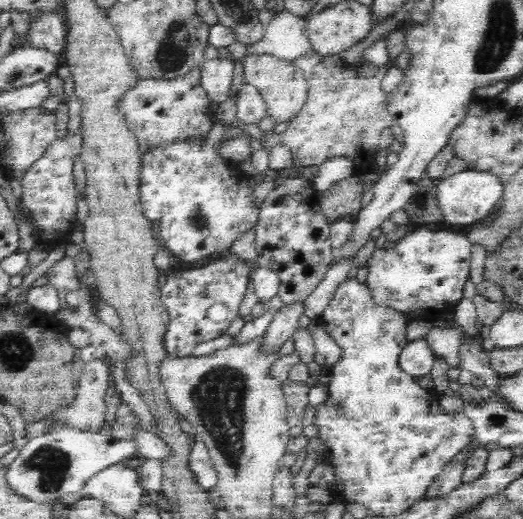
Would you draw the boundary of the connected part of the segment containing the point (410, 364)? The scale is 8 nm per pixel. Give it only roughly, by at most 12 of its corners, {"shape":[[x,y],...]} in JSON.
{"shape":[[425,339],[402,350],[399,368],[413,378],[429,375],[435,355]]}

